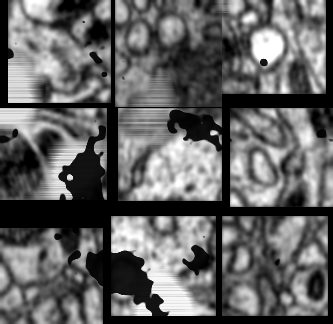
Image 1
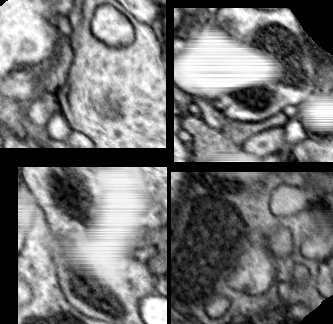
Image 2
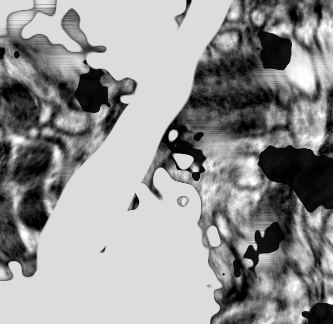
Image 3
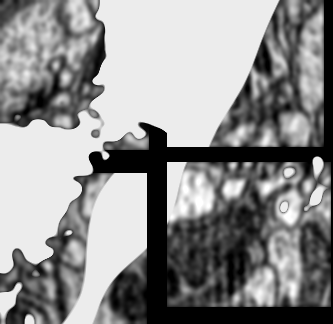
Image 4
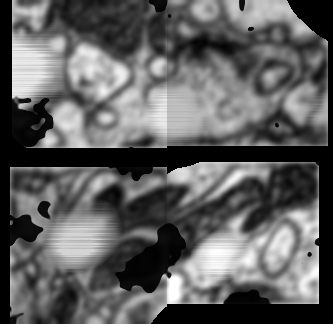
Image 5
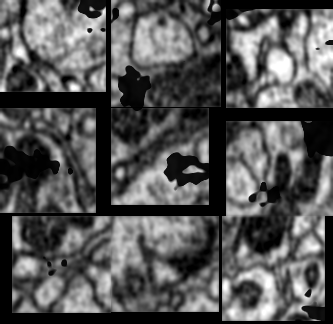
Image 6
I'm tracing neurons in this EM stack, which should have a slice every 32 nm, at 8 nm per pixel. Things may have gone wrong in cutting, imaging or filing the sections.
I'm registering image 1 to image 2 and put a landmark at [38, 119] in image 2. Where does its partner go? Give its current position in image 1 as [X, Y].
[242, 254]

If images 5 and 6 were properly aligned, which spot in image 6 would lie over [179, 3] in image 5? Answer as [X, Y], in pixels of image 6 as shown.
[243, 276]

